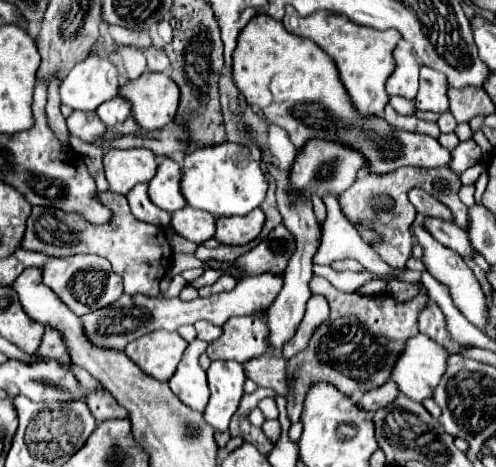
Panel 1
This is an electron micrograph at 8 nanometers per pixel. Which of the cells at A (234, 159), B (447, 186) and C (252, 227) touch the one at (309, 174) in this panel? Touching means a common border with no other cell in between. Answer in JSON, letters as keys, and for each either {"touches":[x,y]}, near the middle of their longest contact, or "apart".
{"A":"apart","B":{"touches":[352,184]},"C":"apart"}

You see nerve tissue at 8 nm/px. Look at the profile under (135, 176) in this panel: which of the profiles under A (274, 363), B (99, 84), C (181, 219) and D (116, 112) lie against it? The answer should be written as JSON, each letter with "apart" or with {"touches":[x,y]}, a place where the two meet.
{"A":"apart","B":"apart","C":"apart","D":"apart"}

